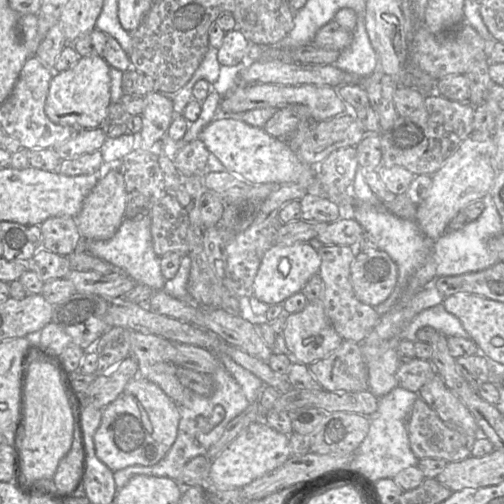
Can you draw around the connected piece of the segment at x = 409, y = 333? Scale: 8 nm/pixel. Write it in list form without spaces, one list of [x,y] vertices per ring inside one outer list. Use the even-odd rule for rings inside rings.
[[[438,304],[421,311],[402,331],[402,339],[417,341],[416,333],[419,329],[431,327],[446,337],[470,338],[460,320],[447,312],[443,304]]]

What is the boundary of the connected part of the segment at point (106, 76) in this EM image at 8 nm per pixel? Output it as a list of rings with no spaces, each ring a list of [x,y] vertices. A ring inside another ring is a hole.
[[[86,56],[81,57],[73,67],[55,72],[45,103],[47,117],[55,124],[77,129],[99,127],[111,104],[110,70],[102,56]]]

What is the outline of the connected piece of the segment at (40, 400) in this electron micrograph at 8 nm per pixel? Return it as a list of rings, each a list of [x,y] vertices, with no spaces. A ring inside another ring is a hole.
[[[34,362],[26,380],[23,418],[17,449],[17,483],[26,492],[53,488],[52,480],[61,459],[69,452],[74,436],[73,413],[60,374],[47,362]]]

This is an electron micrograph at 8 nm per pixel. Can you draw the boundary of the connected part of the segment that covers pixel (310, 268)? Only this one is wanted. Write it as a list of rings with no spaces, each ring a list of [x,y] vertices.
[[[310,243],[290,246],[273,244],[264,254],[253,282],[253,294],[268,305],[283,304],[290,296],[300,292],[312,276],[319,272],[321,258]]]

